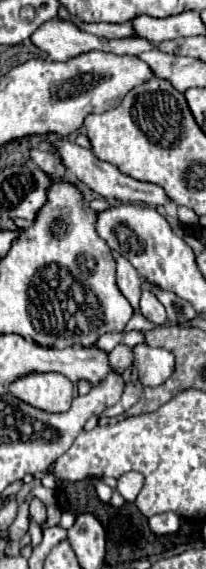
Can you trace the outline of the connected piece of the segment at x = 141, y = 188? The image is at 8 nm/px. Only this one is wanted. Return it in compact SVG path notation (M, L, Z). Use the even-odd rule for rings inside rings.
M64 140L54 142L54 146L56 146L56 150L58 150L58 154L60 154L60 158L62 158L62 162L64 162L66 170L68 170L68 174L74 176L76 180L84 182L86 186L90 186L90 188L92 188L94 192L98 192L100 196L104 196L104 198L116 198L116 200L122 200L122 202L140 202L140 204L146 204L146 206L166 206L166 204L170 204L168 194L166 194L160 186L130 178L128 174L120 172L114 164L98 160L98 158L92 154L92 150L80 148L78 144L74 144L74 142L64 142Z

